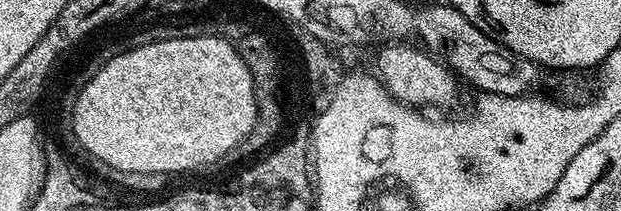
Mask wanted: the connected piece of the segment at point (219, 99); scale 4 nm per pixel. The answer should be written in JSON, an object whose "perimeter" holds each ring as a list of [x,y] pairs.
{"perimeter":[[[216,34],[163,39],[131,48],[103,64],[87,80],[73,104],[71,134],[90,159],[98,158],[122,172],[184,175],[190,166],[217,158],[249,130],[253,106],[247,70],[236,45]]]}

